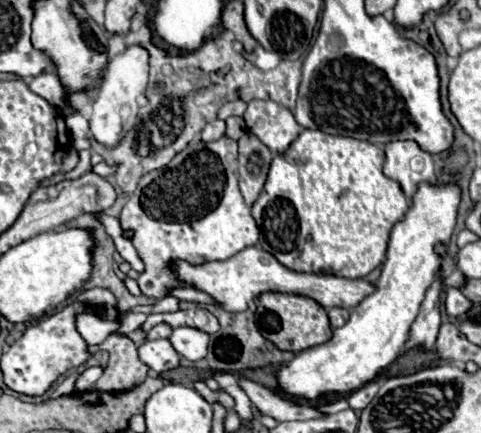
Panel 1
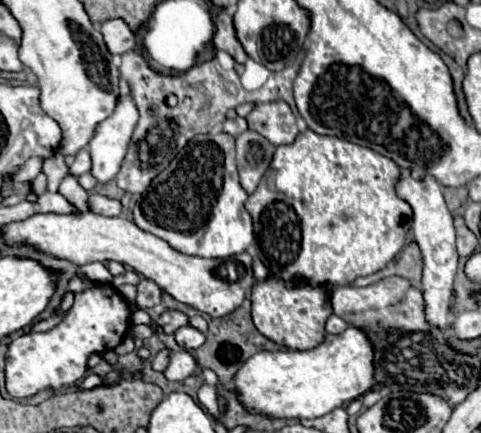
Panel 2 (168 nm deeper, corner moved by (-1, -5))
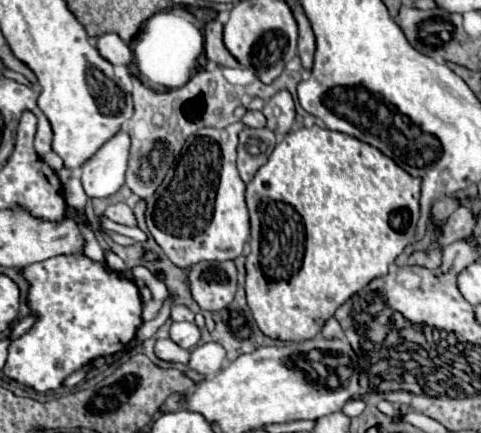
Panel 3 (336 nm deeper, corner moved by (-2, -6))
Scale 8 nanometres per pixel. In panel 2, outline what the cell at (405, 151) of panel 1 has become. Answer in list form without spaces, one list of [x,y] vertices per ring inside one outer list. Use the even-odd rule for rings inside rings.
[[[401,170],[401,180],[397,182],[397,196],[403,198],[413,208],[413,236],[415,236],[415,242],[419,244],[423,260],[425,260],[421,290],[425,294],[429,322],[433,322],[433,326],[447,326],[449,298],[453,292],[453,280],[455,280],[459,256],[455,250],[453,218],[443,200],[441,186],[435,182],[435,178],[423,178],[419,182],[419,180],[411,178],[409,170]]]

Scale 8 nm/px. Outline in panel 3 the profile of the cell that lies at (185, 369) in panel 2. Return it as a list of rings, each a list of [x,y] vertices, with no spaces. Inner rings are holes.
[[[204,343],[190,351],[188,367],[202,375],[212,377],[222,369],[222,365],[226,365],[226,351],[218,343]]]

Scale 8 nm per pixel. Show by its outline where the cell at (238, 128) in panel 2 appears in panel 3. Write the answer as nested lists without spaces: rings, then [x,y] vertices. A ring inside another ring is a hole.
[[[248,111],[240,121],[242,121],[246,127],[250,127],[250,129],[264,127],[264,123],[266,123],[266,119],[264,119],[262,111]]]

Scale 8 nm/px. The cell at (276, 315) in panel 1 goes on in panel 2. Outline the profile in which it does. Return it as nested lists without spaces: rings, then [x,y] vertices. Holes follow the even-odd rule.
[[[305,130],[305,132],[297,134],[297,138],[295,138],[293,144],[277,146],[269,170],[265,172],[265,176],[263,176],[263,180],[259,182],[257,190],[255,190],[253,194],[249,194],[249,198],[247,198],[247,202],[245,202],[245,208],[249,210],[249,214],[251,214],[251,218],[253,218],[253,228],[255,228],[257,244],[259,244],[259,248],[261,248],[259,258],[269,266],[271,272],[275,272],[275,276],[257,282],[257,284],[253,286],[253,290],[251,290],[253,322],[255,322],[257,330],[259,330],[263,336],[267,336],[269,340],[273,340],[273,342],[279,344],[279,346],[287,346],[287,348],[293,348],[293,350],[311,350],[313,346],[321,344],[323,338],[325,338],[325,320],[331,316],[329,288],[333,288],[333,286],[351,285],[359,276],[375,274],[377,270],[385,268],[385,266],[401,252],[401,248],[403,248],[403,244],[405,244],[405,236],[407,236],[409,226],[411,226],[411,216],[413,216],[413,214],[411,214],[409,204],[407,204],[405,200],[397,198],[397,194],[395,194],[397,176],[401,176],[401,170],[399,170],[399,166],[397,166],[391,158],[385,158],[385,156],[373,152],[371,148],[353,144],[353,142],[349,142],[349,140],[341,140],[341,138],[335,138],[335,136],[321,136],[321,134],[313,132],[313,130]],[[285,272],[291,272],[289,280],[285,280]],[[337,276],[339,276],[339,278],[337,278]]]

